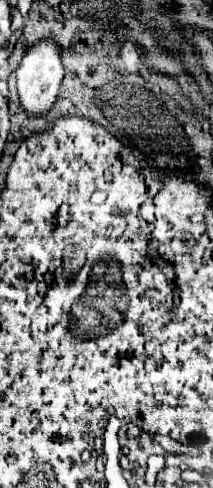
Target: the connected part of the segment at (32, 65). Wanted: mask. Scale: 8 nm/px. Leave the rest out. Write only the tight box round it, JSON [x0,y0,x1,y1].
[16,40,64,118]

